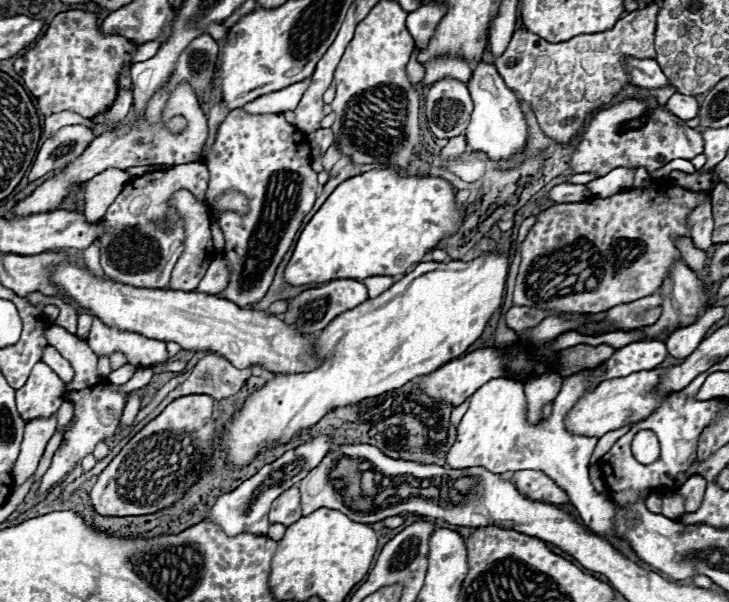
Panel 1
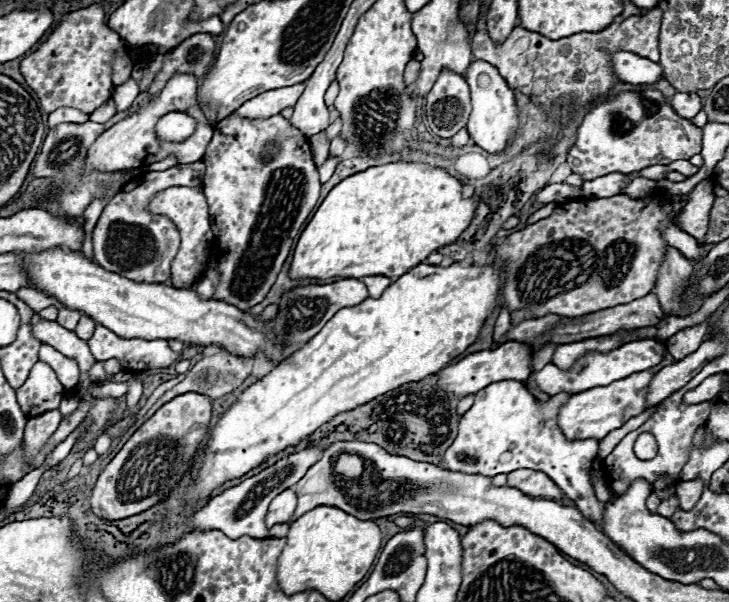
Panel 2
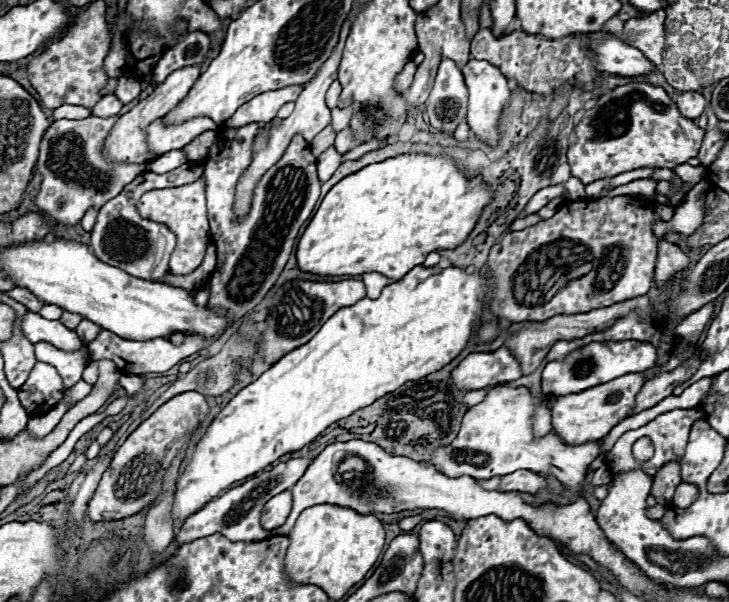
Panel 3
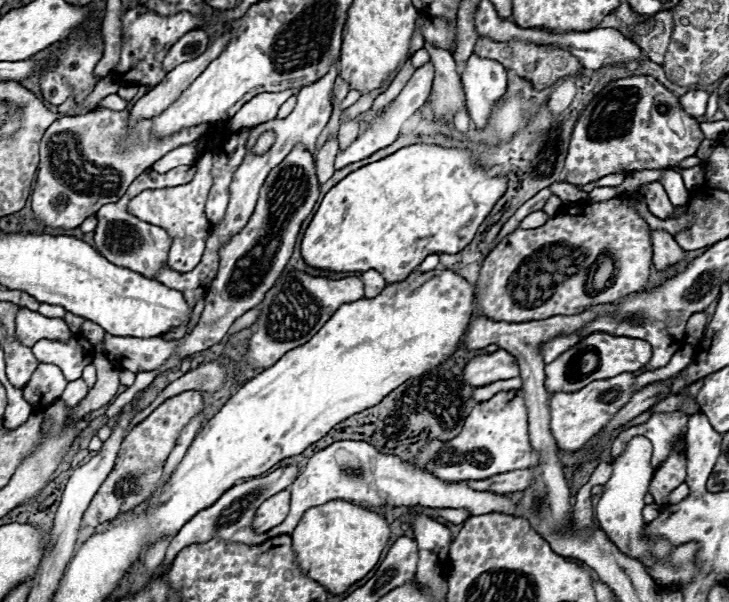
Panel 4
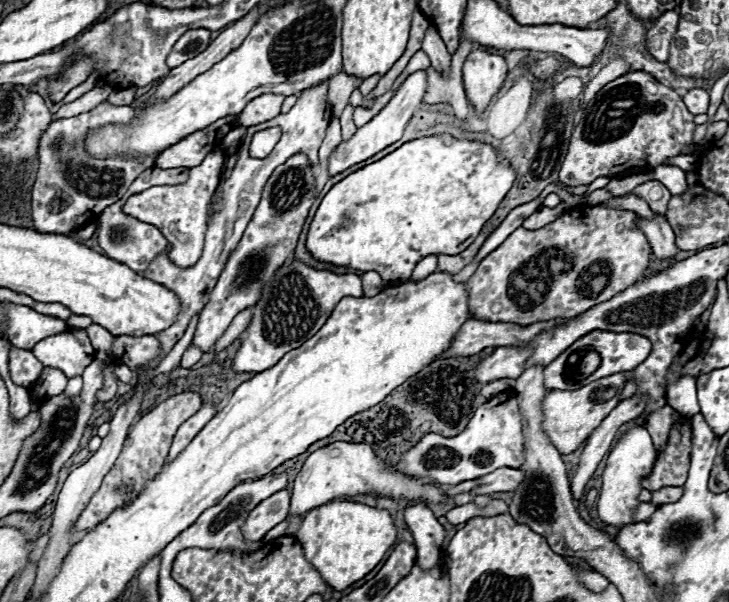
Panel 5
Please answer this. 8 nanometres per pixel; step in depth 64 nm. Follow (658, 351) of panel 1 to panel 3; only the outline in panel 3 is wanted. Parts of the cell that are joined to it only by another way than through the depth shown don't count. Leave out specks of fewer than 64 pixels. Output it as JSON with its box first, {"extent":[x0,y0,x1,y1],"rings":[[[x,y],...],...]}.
{"extent":[542,340,656,396],"rings":[[[626,340],[626,342],[592,342],[572,354],[568,354],[562,362],[548,362],[542,370],[542,392],[548,396],[562,396],[588,390],[592,386],[610,382],[624,374],[644,372],[646,368],[656,364],[656,348],[650,342]]]}

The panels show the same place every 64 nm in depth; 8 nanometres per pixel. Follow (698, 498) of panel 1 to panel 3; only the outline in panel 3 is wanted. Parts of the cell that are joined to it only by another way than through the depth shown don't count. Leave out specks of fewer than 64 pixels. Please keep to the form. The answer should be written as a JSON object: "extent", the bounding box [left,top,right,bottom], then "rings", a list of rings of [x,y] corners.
{"extent":[672,482,700,508],"rings":[[[682,482],[682,484],[676,488],[676,494],[674,494],[674,498],[672,498],[672,504],[678,506],[678,508],[688,508],[688,504],[692,504],[692,500],[696,500],[698,494],[700,494],[700,490],[698,490],[694,484]]]}

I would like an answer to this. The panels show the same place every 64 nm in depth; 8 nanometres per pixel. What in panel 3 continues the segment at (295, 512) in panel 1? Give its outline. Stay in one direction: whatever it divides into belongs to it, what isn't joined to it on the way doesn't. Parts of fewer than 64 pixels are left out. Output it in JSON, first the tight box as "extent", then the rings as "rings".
{"extent":[262,490,292,530],"rings":[[[284,490],[266,502],[264,512],[262,512],[262,526],[266,530],[278,528],[280,524],[284,524],[290,510],[292,510],[292,494],[290,490]]]}

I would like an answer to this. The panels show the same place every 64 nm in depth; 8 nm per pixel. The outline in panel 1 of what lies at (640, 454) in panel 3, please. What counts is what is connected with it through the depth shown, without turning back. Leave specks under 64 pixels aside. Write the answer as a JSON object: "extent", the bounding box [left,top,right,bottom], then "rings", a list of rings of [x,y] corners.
{"extent":[632,430,660,458],"rings":[[[640,430],[632,440],[632,454],[636,458],[658,458],[660,446],[652,430]]]}

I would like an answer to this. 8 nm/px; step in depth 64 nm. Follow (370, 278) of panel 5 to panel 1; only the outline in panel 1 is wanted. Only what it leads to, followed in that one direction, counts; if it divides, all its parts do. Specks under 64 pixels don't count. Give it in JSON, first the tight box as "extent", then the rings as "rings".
{"extent":[364,274,403,298],"rings":[[[398,274],[396,276],[372,276],[372,278],[366,278],[364,284],[368,288],[368,296],[370,298],[376,298],[380,296],[380,292],[388,290],[394,282],[397,282],[403,277],[403,274]]]}

